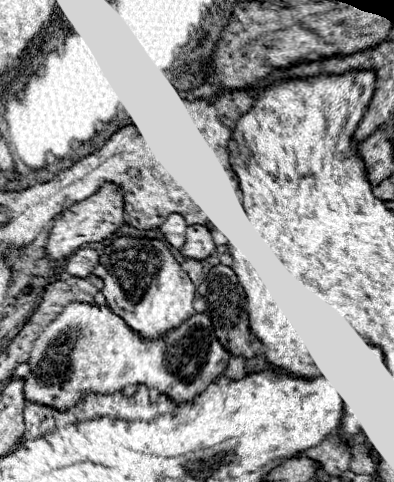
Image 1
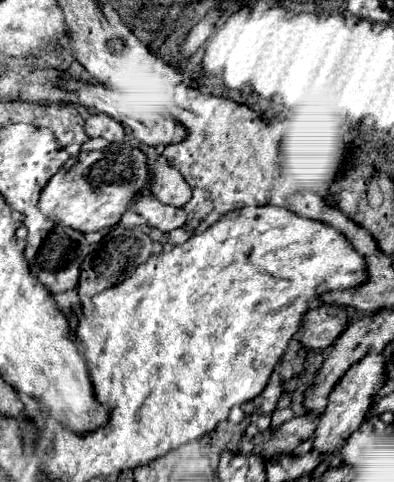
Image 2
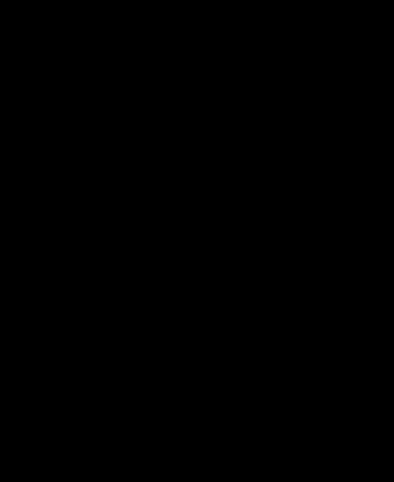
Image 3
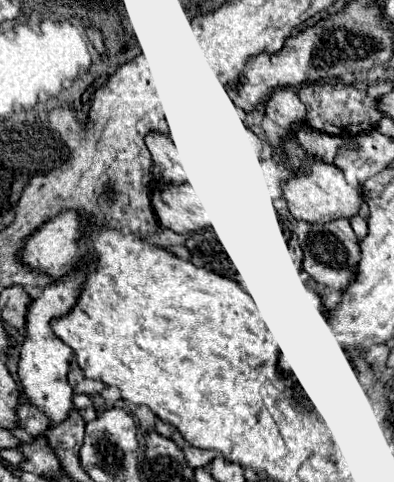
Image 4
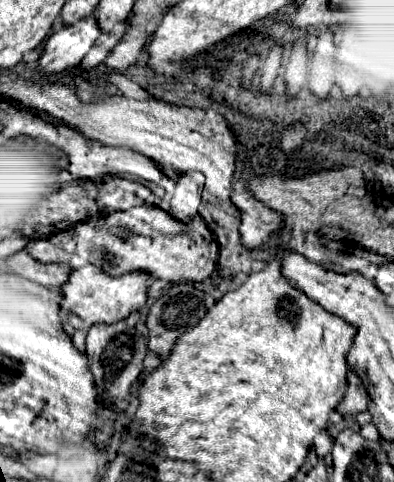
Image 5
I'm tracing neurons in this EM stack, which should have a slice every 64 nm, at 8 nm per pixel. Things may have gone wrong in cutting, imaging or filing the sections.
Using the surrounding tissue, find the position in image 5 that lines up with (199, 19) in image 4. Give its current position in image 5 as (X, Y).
(163, 95)

